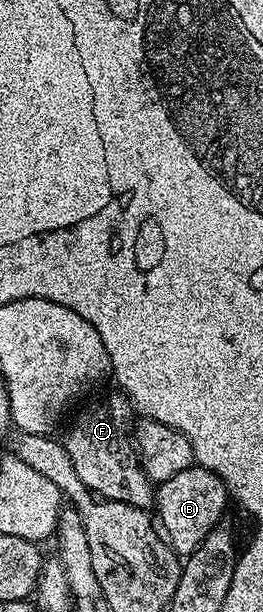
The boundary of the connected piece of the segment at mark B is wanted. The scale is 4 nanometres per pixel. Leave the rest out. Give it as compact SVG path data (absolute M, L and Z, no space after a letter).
M199 466L182 470L182 474L174 474L174 478L163 481L154 492L154 512L159 527L181 558L189 556L204 541L206 534L210 534L210 530L223 521L220 519L224 516L227 504L230 504L230 497L222 478L216 472Z

